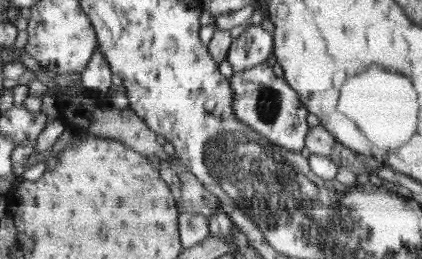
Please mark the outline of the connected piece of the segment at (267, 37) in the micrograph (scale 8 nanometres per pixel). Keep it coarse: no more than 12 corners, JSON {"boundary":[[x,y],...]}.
{"boundary":[[247,25],[234,38],[227,61],[242,72],[265,64],[273,34]]}

